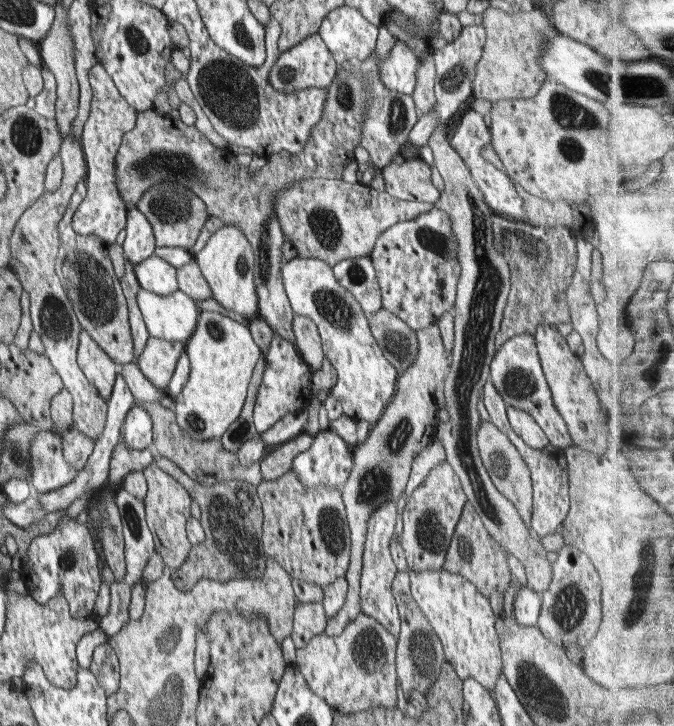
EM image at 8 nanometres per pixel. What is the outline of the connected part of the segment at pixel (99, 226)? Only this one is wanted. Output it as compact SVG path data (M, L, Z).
M96 63L89 72L92 100L89 117L80 136L81 147L87 164L85 183L87 193L78 205L71 225L80 235L98 235L108 245L116 242L116 236L127 223L127 208L118 192L115 175L115 158L121 145L123 134L133 129L136 124L137 110L134 110L120 95L107 70Z

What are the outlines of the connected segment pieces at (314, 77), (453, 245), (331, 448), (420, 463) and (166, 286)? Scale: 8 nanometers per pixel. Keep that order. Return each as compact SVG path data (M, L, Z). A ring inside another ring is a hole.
M316 33L306 37L286 52L279 53L269 69L268 82L281 93L291 93L308 88L327 88L337 75L340 66L322 37Z
M433 207L410 221L397 222L387 228L376 241L370 258L377 270L383 309L388 310L415 332L437 323L445 312L452 312L456 301L461 266L457 259L459 244L452 232L450 214Z
M333 427L329 431L320 431L314 438L310 449L295 456L291 468L295 470L299 481L306 488L315 486L329 486L330 488L341 488L345 485L353 469L353 448L350 447Z
M438 440L428 444L412 462L412 472L408 477L408 482L405 488L407 501L411 497L411 494L415 491L415 488L420 484L428 473L439 465L446 461L446 454L442 443Z
M159 256L133 265L139 285L153 294L167 296L179 290L177 268Z

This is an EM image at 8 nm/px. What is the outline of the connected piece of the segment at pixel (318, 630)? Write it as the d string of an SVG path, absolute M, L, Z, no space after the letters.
M297 601L290 636L295 647L304 648L311 638L324 636L328 619L322 603Z

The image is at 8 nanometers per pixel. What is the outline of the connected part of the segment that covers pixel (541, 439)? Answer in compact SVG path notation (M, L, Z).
M507 405L507 417L515 433L532 449L545 449L550 445L546 433L530 414Z

